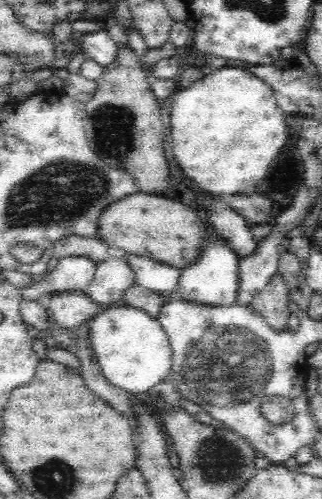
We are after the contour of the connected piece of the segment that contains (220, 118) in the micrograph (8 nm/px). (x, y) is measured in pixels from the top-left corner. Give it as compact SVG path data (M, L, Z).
M222 68L174 93L166 106L168 140L172 146L174 160L182 173L203 192L225 198L233 195L254 194L258 184L264 180L266 168L272 158L280 154L288 142L292 123L278 108L272 89L240 68Z

